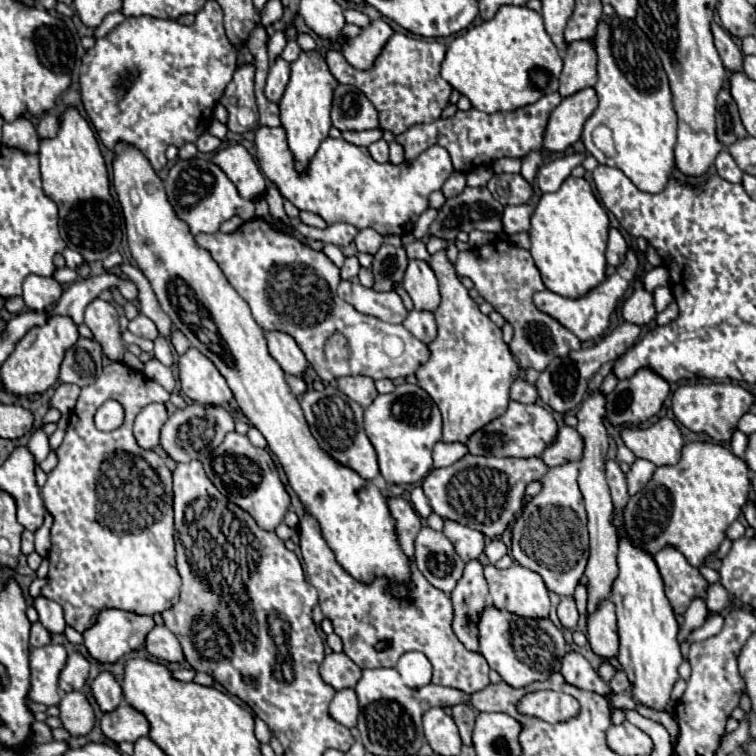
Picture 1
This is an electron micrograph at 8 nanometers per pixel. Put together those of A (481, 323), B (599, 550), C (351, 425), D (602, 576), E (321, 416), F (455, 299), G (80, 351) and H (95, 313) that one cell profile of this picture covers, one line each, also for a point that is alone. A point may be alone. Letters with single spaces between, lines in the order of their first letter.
A F
B D
C E
G
H

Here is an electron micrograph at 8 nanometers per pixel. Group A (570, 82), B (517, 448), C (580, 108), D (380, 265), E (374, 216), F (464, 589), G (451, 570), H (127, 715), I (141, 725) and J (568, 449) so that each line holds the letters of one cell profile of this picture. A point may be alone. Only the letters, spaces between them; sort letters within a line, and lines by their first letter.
A
B
C
D
E
F
G
H I
J

